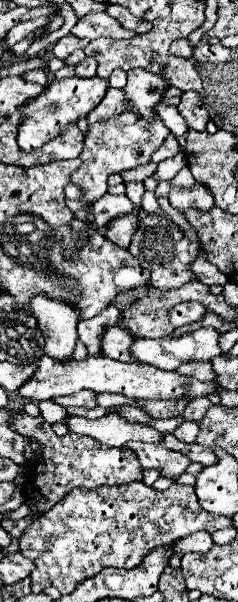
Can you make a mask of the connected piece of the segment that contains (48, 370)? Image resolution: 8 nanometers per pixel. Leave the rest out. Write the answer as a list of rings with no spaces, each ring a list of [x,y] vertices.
[[[42,356],[38,360],[38,370],[32,378],[28,378],[20,390],[18,396],[26,398],[26,400],[54,400],[58,396],[66,396],[66,394],[74,394],[78,390],[94,390],[94,392],[116,392],[128,398],[144,398],[144,400],[178,400],[178,398],[186,398],[186,400],[196,400],[196,398],[208,398],[212,394],[218,394],[218,384],[216,382],[198,382],[196,378],[188,378],[188,376],[180,376],[176,372],[166,372],[160,370],[156,366],[148,366],[148,364],[126,364],[126,362],[118,362],[106,356],[98,356],[92,358],[88,356],[86,360],[72,360],[72,362],[52,362],[52,358]]]

